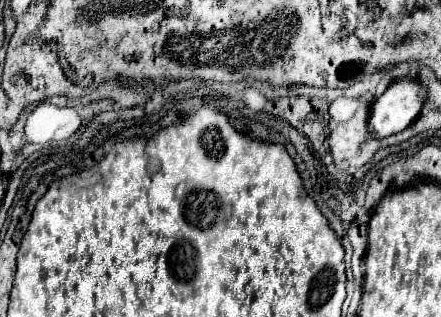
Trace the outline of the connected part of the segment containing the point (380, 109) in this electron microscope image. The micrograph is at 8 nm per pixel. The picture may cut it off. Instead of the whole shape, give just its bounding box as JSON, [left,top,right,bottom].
[370,80,422,138]

